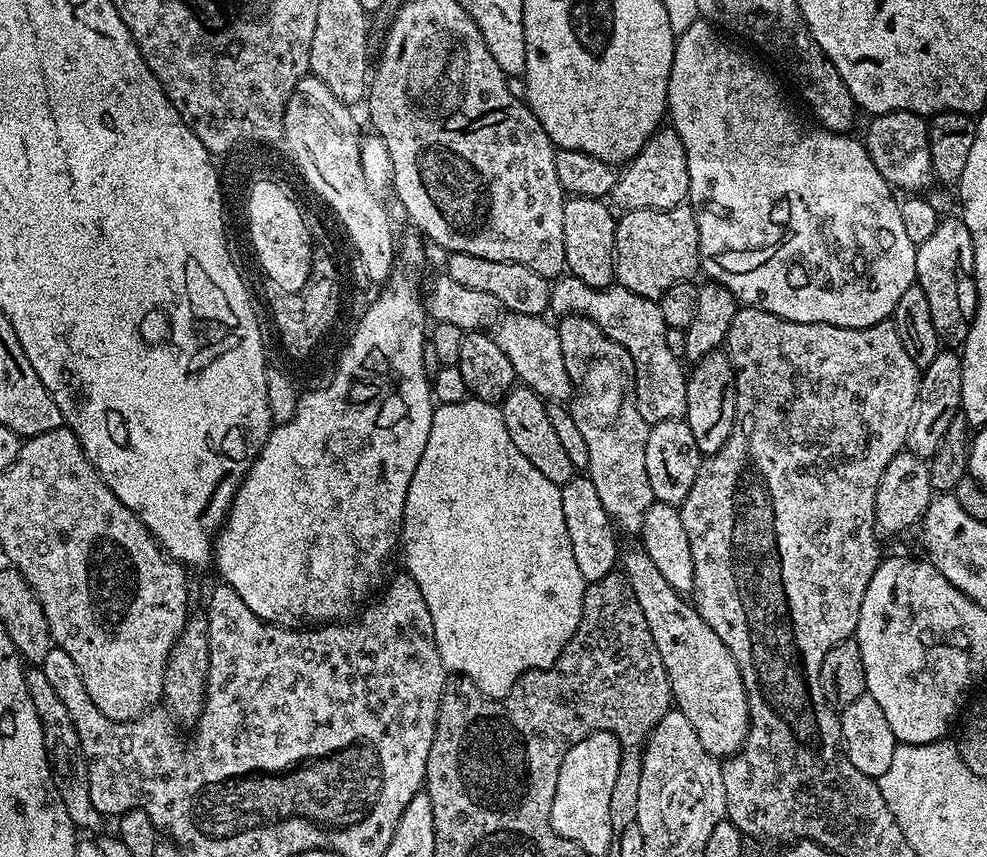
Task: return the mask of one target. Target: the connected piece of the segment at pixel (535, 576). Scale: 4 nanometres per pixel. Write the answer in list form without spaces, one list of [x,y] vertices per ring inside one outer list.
[[[465,398],[462,402],[439,405],[433,411],[430,438],[426,438],[426,450],[422,450],[418,470],[414,470],[414,478],[410,478],[410,490],[406,494],[402,548],[403,544],[407,575],[412,576],[418,584],[418,590],[422,592],[422,598],[426,602],[426,610],[430,610],[436,649],[445,669],[449,673],[470,678],[484,696],[501,700],[508,695],[523,672],[531,672],[533,668],[552,667],[562,654],[566,642],[570,642],[570,638],[578,630],[586,581],[578,570],[578,562],[574,562],[574,550],[570,550],[570,534],[566,534],[566,518],[562,514],[560,485],[550,482],[550,478],[546,478],[546,474],[542,474],[538,466],[533,466],[522,455],[522,450],[514,446],[514,442],[510,442],[510,430],[506,430],[506,422],[493,401]]]

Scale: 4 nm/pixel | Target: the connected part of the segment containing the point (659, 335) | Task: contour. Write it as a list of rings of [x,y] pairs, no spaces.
[[[565,274],[551,285],[548,307],[560,318],[571,314],[595,320],[610,339],[628,351],[634,373],[634,411],[642,414],[649,426],[684,418],[688,385],[686,368],[683,368],[681,357],[674,355],[666,342],[668,327],[657,301],[647,300],[619,286],[591,288],[578,277]]]

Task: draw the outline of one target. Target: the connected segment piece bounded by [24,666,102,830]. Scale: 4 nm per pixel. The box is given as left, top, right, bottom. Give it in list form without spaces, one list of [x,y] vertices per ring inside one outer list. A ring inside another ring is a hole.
[[[29,667],[24,677],[26,690],[30,690],[30,702],[34,702],[34,710],[38,710],[38,718],[42,722],[42,738],[46,746],[48,765],[52,771],[54,786],[58,794],[62,794],[66,814],[70,814],[70,822],[76,825],[77,829],[96,828],[102,823],[102,817],[94,802],[90,802],[88,763],[84,757],[82,742],[78,738],[78,730],[74,730],[74,722],[70,722],[70,710],[62,706],[62,698],[58,698],[54,686],[50,686],[43,667]]]

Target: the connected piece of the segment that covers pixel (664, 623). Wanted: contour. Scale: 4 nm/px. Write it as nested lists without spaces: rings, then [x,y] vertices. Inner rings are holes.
[[[643,546],[628,548],[625,552],[623,549],[618,564],[630,582],[630,590],[634,590],[634,598],[638,598],[638,606],[642,606],[642,614],[646,614],[646,626],[650,626],[650,634],[654,634],[654,646],[658,646],[658,654],[662,654],[662,666],[666,666],[675,707],[690,718],[698,742],[706,746],[711,756],[736,755],[748,736],[748,699],[738,662],[734,662],[722,638],[706,626],[698,610],[689,601],[687,604],[684,601],[687,599],[662,578]]]

